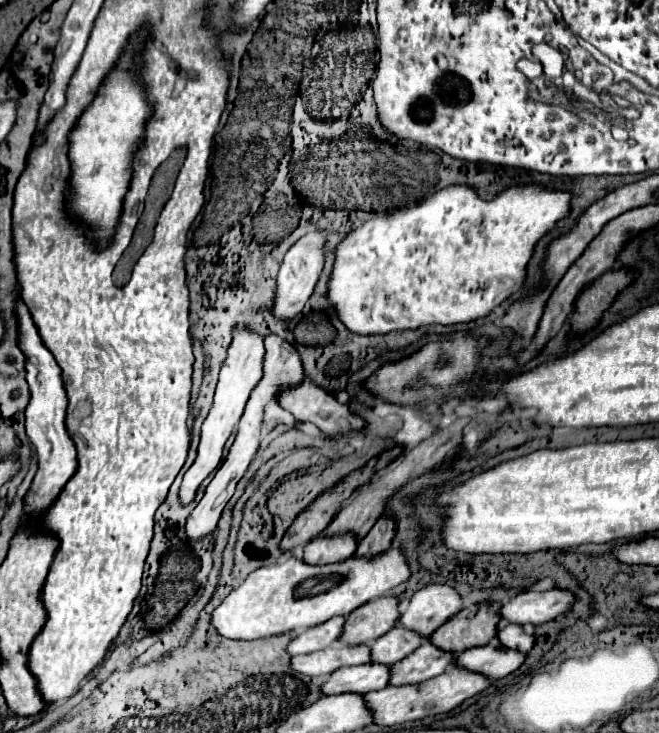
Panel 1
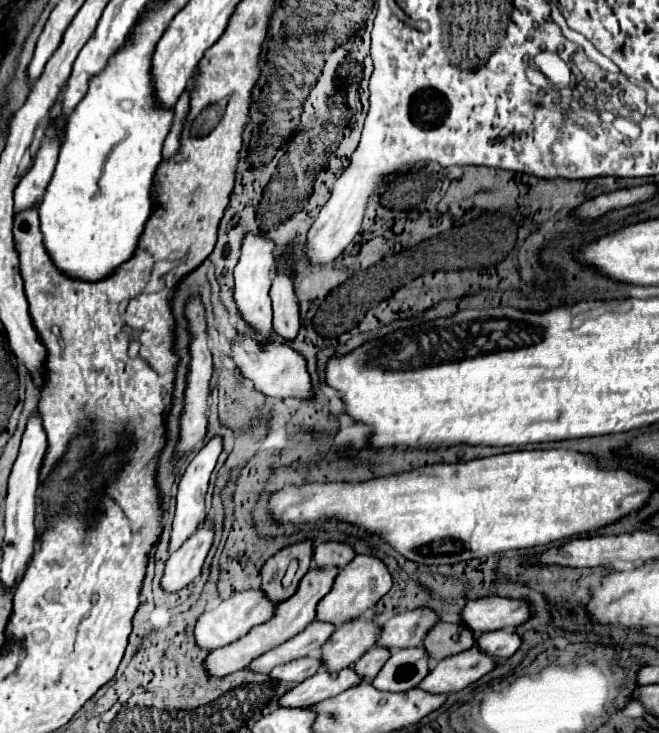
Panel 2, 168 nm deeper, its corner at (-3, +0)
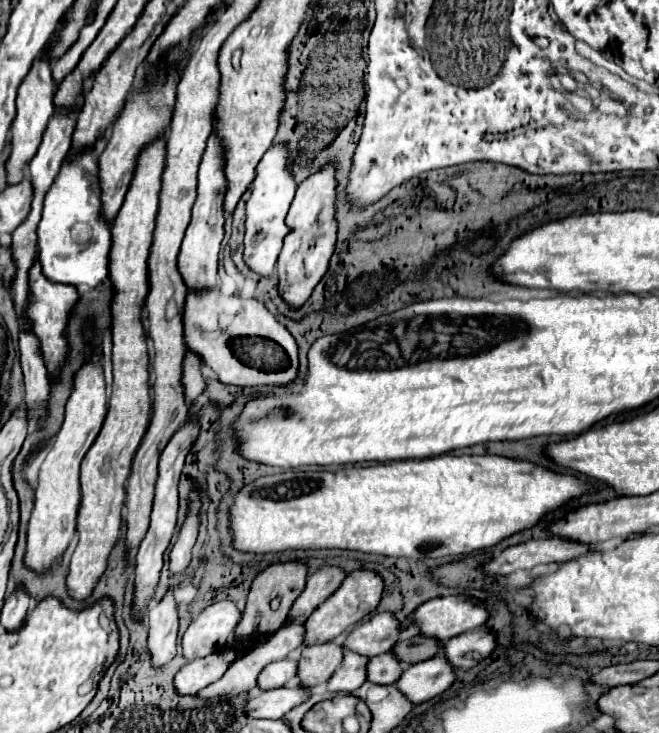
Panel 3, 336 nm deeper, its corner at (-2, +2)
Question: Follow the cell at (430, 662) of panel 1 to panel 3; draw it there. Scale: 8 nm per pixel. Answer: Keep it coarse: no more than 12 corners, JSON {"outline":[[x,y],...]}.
{"outline":[[392,652],[368,662],[368,678],[382,686],[396,684],[404,666]]}

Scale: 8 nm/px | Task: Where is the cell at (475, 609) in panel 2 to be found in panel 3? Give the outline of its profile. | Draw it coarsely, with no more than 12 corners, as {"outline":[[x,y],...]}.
{"outline":[[468,596],[422,604],[412,618],[444,642],[478,630],[490,612]]}

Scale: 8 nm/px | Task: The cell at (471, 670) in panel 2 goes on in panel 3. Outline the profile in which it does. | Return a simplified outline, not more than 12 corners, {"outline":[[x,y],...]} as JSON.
{"outline":[[438,652],[396,686],[420,704],[448,690],[456,668]]}

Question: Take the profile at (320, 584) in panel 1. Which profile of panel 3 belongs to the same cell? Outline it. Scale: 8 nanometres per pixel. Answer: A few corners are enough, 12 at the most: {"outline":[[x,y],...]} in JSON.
{"outline":[[232,600],[204,608],[182,636],[184,658],[220,652],[242,612]]}

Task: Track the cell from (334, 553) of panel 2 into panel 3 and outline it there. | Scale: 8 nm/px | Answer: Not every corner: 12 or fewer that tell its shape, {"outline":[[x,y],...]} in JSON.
{"outline":[[338,566],[314,570],[286,624],[306,622],[344,580]]}

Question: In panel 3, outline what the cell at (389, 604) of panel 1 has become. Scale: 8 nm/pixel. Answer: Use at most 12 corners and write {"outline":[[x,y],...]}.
{"outline":[[334,642],[304,646],[300,684],[330,680],[344,658]]}

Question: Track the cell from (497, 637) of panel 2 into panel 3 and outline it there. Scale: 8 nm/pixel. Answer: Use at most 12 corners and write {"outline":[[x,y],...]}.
{"outline":[[474,630],[444,642],[458,670],[486,660],[498,646],[494,632]]}

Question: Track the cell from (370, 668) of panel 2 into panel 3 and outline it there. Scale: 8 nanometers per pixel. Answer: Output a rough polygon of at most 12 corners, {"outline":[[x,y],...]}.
{"outline":[[346,650],[328,680],[330,692],[354,692],[366,682],[368,656]]}

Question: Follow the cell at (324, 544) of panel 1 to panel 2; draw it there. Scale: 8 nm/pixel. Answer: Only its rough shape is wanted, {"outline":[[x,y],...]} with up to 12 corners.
{"outline":[[311,564],[297,594],[273,618],[205,656],[209,678],[223,678],[293,638],[315,620],[337,568]]}

